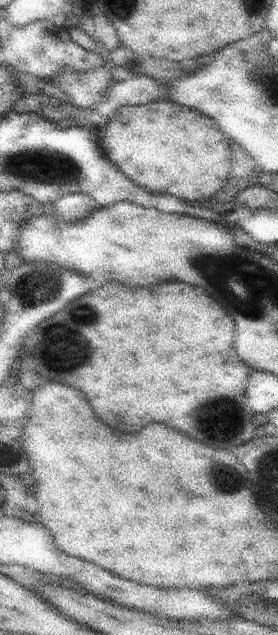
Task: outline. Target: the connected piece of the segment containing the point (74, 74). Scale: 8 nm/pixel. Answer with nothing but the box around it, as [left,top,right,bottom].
[52,66,114,110]

